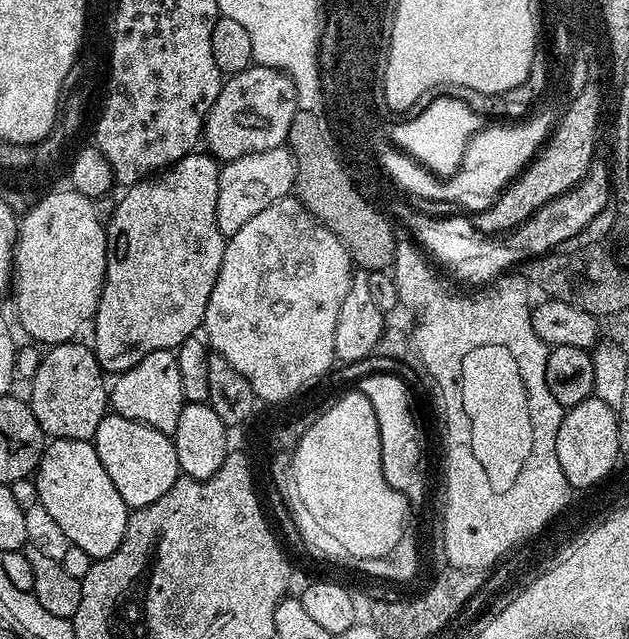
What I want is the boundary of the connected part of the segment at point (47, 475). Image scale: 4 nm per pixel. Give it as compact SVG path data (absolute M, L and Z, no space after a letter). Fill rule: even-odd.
M52 439L43 449L39 466L33 473L34 480L40 506L59 527L70 547L85 550L85 554L96 561L121 546L129 509L121 494L117 494L117 486L113 486L105 466L101 466L92 441Z

